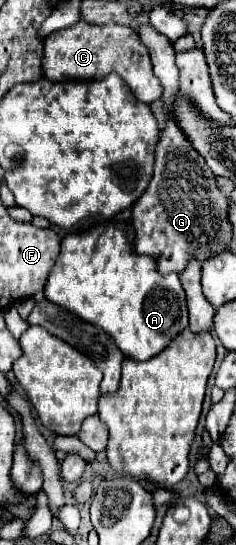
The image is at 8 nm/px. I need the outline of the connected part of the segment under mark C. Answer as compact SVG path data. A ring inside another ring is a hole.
M74 23L62 31L56 31L44 41L44 75L50 81L92 81L104 79L110 73L118 73L138 101L154 103L162 97L162 85L152 71L148 49L144 49L138 33L132 27L122 25L80 25Z

